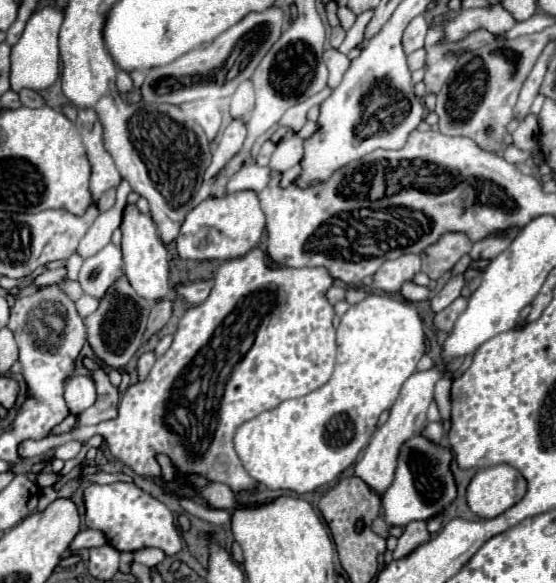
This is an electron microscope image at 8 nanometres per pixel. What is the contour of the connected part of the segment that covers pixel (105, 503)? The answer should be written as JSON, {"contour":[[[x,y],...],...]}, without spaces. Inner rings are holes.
{"contour":[[[115,481],[109,485],[93,483],[83,491],[85,525],[101,531],[117,551],[137,551],[145,547],[159,547],[167,555],[175,555],[181,549],[181,537],[175,529],[173,513],[157,499],[141,491],[135,483]]]}

